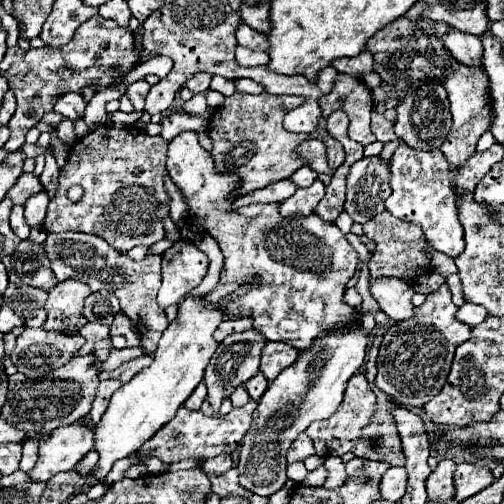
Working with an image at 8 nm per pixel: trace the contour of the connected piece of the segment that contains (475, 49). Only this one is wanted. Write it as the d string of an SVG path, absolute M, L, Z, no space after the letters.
M449 28L449 34L445 34L443 44L451 52L451 56L465 66L479 66L483 62L481 40L471 34Z

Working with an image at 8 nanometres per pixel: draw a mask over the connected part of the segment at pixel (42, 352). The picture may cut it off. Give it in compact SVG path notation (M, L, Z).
M25 328L25 332L17 338L17 346L11 354L11 362L17 366L19 372L23 372L29 378L35 378L67 364L81 350L83 344L85 344L85 338L81 334L69 336L61 332L47 332L43 328Z

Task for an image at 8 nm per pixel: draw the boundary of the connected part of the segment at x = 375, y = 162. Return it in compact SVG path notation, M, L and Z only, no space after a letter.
M379 156L363 158L351 166L345 186L345 212L353 222L365 224L385 210L383 202L391 194L389 180L389 166Z

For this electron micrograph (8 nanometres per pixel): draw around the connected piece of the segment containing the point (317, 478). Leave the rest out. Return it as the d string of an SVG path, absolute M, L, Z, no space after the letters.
M319 466L317 470L313 470L313 472L307 474L307 478L303 480L303 484L305 486L323 486L325 480L327 480L327 470L325 470L325 466Z

